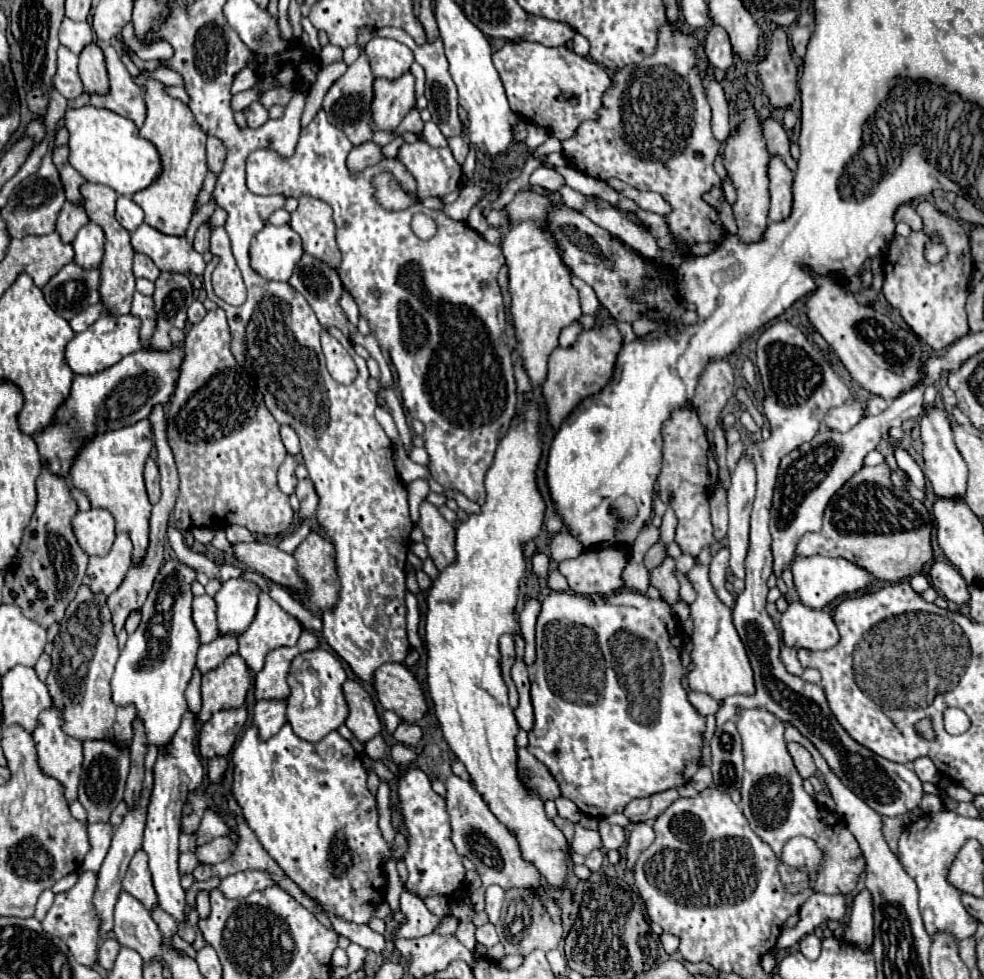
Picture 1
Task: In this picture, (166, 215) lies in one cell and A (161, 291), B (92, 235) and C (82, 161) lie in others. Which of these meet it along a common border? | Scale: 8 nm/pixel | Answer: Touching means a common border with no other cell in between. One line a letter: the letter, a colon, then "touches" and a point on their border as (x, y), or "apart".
A: apart
B: apart
C: touches (159, 159)

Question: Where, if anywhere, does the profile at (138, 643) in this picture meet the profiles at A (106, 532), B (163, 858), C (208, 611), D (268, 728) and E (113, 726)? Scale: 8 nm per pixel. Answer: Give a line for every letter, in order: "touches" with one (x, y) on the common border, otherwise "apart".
A: apart
B: touches (174, 731)
C: touches (193, 622)
D: apart
E: touches (111, 690)

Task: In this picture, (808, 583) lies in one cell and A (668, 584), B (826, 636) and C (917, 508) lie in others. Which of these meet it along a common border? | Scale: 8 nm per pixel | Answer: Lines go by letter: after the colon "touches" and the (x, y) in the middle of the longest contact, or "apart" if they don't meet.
A: apart
B: touches (807, 606)
C: touches (841, 557)

